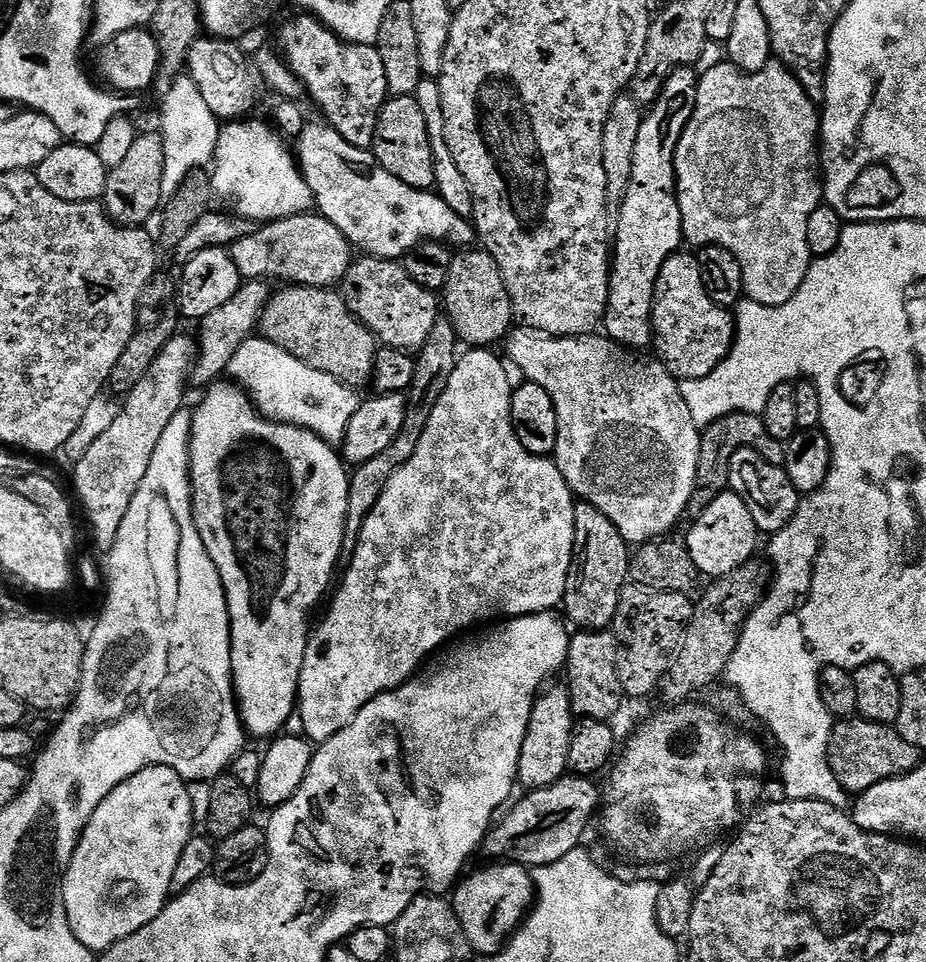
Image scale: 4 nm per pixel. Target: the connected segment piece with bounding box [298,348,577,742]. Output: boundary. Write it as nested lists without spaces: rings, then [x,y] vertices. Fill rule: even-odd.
[[[473,348],[465,351],[457,359],[454,366],[454,374],[450,374],[450,386],[446,386],[446,390],[442,394],[442,398],[438,398],[438,406],[434,406],[434,414],[430,414],[430,423],[426,425],[426,434],[422,434],[422,438],[418,442],[418,450],[414,450],[414,458],[410,458],[410,462],[406,462],[406,466],[402,466],[394,474],[394,478],[390,478],[390,482],[386,482],[386,490],[382,490],[382,498],[378,498],[378,502],[374,502],[374,510],[370,510],[370,514],[366,518],[366,522],[362,526],[362,534],[358,538],[358,546],[354,550],[354,558],[350,562],[350,566],[343,569],[344,577],[340,580],[340,589],[336,592],[336,597],[332,600],[332,605],[328,608],[328,613],[324,616],[324,621],[320,625],[315,625],[314,631],[308,637],[308,649],[306,650],[306,658],[302,662],[302,674],[300,675],[300,694],[298,697],[298,720],[300,716],[300,724],[303,735],[312,742],[323,742],[334,738],[334,734],[341,732],[346,726],[350,726],[350,722],[354,722],[354,718],[358,714],[358,710],[362,710],[362,706],[366,706],[374,698],[378,698],[383,692],[393,692],[395,688],[399,688],[401,684],[413,679],[421,671],[420,663],[427,658],[431,652],[439,653],[459,632],[464,632],[467,628],[472,628],[475,624],[479,626],[487,625],[489,622],[499,621],[501,618],[511,618],[513,616],[529,616],[535,612],[551,612],[559,609],[564,603],[564,591],[566,590],[566,578],[570,574],[570,566],[572,565],[572,551],[574,550],[574,510],[577,501],[574,499],[568,483],[562,478],[562,474],[558,470],[555,459],[546,456],[535,456],[530,454],[522,446],[522,442],[518,438],[518,434],[512,425],[512,393],[514,389],[510,380],[506,378],[503,369],[503,359],[495,356],[495,351],[487,348]]]

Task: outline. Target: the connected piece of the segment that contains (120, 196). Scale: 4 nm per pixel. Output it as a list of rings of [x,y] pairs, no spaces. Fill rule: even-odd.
[[[141,131],[134,138],[134,146],[130,146],[126,159],[108,173],[102,201],[108,217],[125,228],[147,225],[148,219],[157,215],[162,208],[162,170],[166,170],[164,139],[159,131]]]

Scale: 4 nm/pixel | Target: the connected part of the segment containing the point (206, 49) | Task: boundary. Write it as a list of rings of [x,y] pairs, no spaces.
[[[198,38],[188,51],[187,71],[192,81],[202,90],[202,99],[206,106],[214,110],[217,120],[232,122],[237,118],[244,118],[256,104],[260,96],[262,77],[260,69],[255,63],[248,61],[248,56],[242,49],[236,48],[231,40],[219,38]]]

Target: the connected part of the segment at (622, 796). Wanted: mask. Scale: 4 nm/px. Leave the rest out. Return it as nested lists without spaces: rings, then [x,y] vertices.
[[[685,702],[665,707],[665,712],[660,712],[653,720],[646,721],[633,734],[632,741],[625,748],[623,745],[618,759],[611,765],[610,771],[607,773],[607,776],[609,775],[608,785],[603,785],[602,788],[604,836],[618,851],[625,852],[630,859],[637,860],[640,864],[664,864],[667,860],[676,860],[679,856],[690,855],[691,852],[692,856],[711,845],[715,845],[723,832],[729,831],[728,833],[731,833],[733,830],[739,829],[746,819],[746,814],[751,813],[761,803],[760,795],[764,792],[764,771],[768,768],[768,756],[764,753],[763,746],[754,737],[739,732],[732,724],[727,724],[714,709],[707,708],[704,704],[692,703],[696,702]]]

